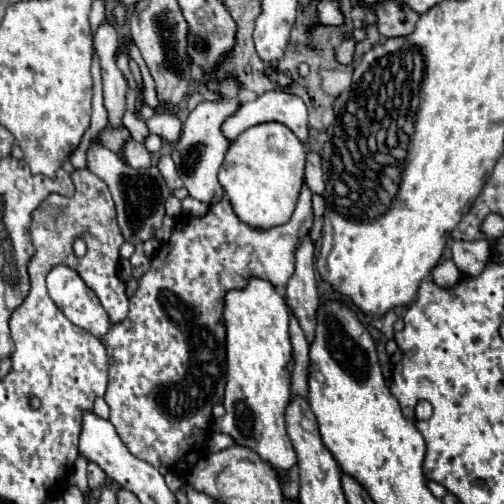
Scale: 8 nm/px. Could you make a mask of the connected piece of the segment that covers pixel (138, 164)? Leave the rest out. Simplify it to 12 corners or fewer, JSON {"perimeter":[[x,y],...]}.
{"perimeter":[[130,140],[124,148],[124,158],[132,168],[150,168],[152,156]]}

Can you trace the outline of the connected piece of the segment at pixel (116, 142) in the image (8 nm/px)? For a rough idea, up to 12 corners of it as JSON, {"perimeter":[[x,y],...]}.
{"perimeter":[[110,126],[100,140],[110,150],[124,146],[124,128]]}

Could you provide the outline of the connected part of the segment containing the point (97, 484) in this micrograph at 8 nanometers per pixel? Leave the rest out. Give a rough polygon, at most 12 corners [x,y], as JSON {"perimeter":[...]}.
{"perimeter":[[88,462],[90,492],[102,488],[106,474],[94,462]]}

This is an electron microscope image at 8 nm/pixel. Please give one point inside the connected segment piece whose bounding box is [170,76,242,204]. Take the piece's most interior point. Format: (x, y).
(200, 150)

